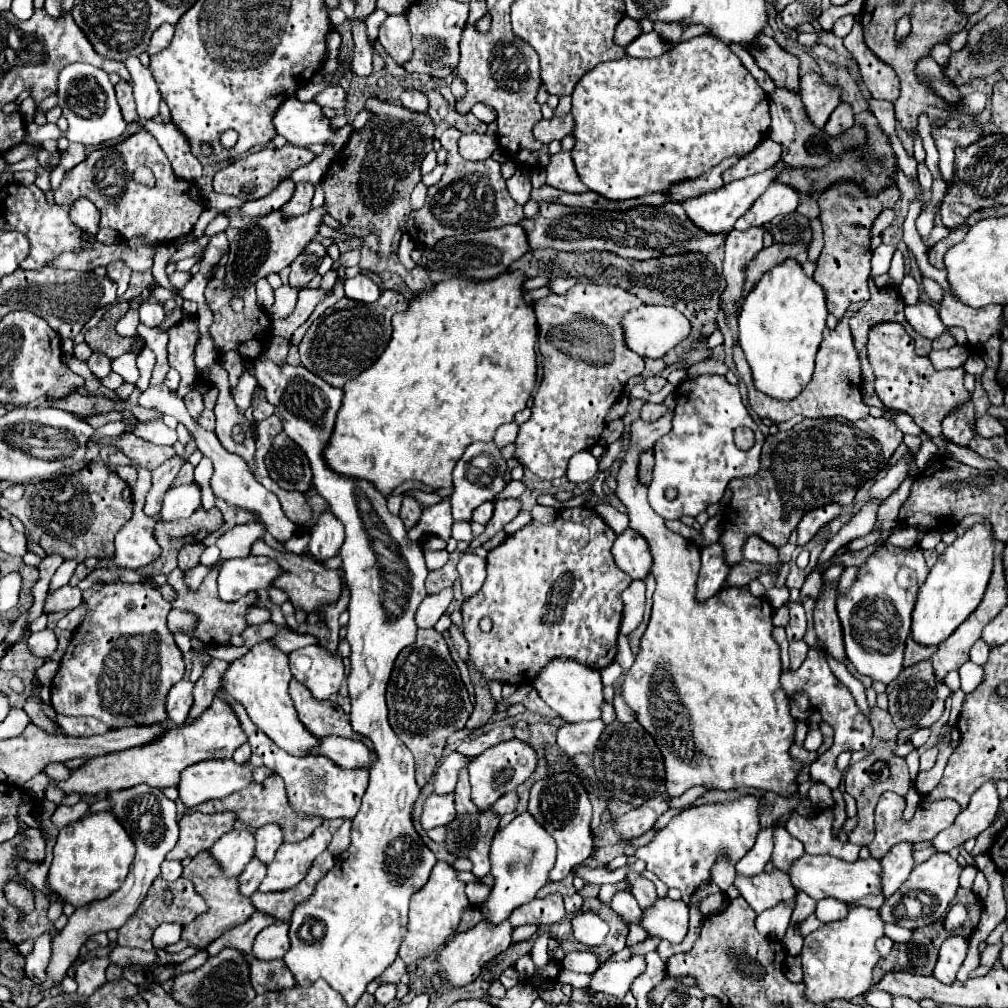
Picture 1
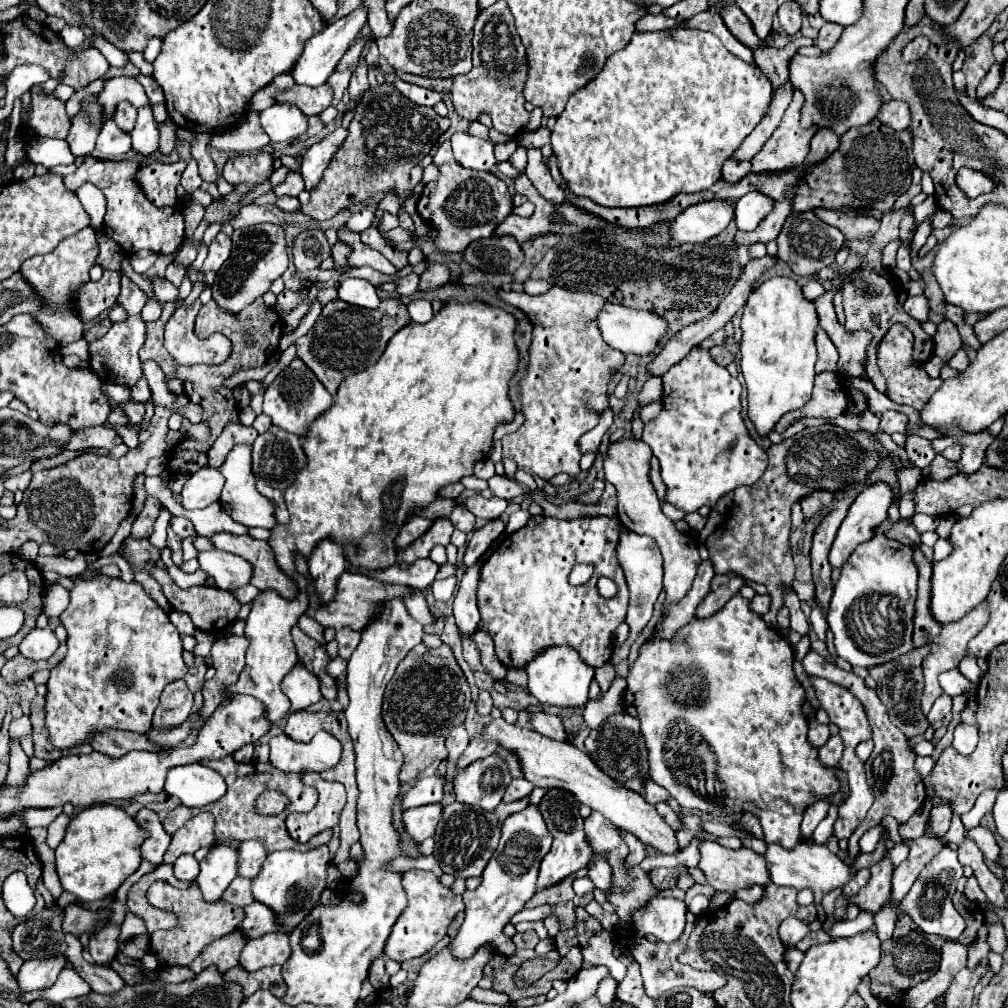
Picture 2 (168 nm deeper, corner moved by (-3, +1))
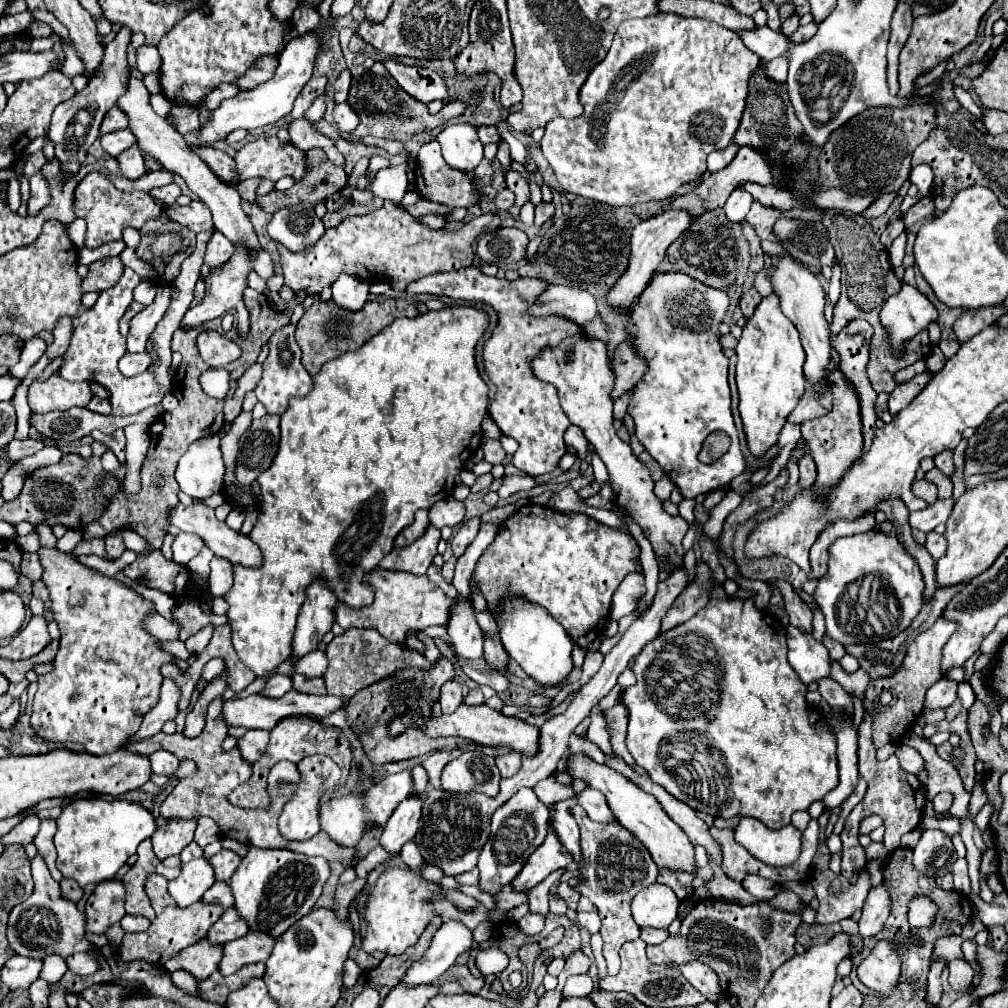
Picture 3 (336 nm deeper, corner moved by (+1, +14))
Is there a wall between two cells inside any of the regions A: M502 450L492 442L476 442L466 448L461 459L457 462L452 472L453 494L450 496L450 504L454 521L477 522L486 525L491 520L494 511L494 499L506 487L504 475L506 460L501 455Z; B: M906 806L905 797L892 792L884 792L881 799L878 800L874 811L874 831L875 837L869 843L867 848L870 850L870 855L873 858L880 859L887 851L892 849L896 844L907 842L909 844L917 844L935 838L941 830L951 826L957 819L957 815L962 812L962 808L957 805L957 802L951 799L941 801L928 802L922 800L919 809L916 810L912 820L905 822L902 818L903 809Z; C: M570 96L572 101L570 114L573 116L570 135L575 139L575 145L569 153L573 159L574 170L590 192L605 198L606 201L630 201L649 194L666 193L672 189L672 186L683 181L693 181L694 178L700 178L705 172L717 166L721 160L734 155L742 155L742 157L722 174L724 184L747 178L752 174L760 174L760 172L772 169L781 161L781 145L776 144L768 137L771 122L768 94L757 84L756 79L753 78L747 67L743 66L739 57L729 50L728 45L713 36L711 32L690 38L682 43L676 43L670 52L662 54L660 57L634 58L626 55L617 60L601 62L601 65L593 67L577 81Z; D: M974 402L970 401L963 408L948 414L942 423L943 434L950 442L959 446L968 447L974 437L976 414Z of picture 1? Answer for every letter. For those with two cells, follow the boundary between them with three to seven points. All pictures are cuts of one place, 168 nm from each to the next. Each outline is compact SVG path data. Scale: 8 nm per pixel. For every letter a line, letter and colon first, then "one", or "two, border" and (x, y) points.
A: two, border (493, 501), (487, 500), (483, 502), (472, 513), (472, 520)
B: one
C: two, border (767, 137), (752, 150), (742, 155)
D: one

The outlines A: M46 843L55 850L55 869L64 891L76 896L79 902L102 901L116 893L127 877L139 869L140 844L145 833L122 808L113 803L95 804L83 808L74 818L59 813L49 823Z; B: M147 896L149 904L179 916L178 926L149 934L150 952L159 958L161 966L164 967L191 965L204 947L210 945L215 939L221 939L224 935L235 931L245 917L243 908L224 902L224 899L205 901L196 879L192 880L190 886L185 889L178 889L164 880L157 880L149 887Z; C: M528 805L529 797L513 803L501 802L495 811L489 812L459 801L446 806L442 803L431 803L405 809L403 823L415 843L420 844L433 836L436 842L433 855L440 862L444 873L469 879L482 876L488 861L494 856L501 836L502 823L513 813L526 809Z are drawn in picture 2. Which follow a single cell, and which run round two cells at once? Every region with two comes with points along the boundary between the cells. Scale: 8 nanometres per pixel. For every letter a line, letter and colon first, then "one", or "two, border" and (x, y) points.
A: two, border (72, 817), (64, 834), (55, 850)
B: one
C: two, border (445, 806), (442, 809), (433, 835)

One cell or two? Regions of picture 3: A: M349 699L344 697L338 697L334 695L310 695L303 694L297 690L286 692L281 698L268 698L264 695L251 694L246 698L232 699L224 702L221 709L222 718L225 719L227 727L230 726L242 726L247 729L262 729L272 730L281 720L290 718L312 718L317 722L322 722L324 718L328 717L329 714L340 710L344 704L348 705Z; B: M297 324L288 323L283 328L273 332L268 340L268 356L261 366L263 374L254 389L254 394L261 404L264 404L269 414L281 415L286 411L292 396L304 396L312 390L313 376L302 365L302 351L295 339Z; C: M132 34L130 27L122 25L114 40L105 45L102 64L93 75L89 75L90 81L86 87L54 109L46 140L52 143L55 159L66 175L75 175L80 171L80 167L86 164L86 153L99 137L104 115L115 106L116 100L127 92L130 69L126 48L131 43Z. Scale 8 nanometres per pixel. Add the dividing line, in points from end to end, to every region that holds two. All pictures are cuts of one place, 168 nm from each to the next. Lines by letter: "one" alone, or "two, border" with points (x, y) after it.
A: one
B: one
C: one

